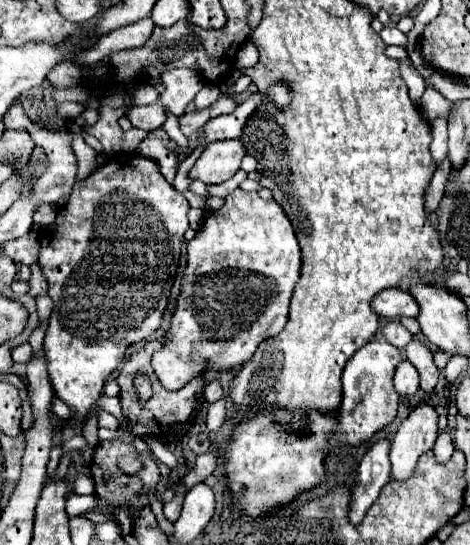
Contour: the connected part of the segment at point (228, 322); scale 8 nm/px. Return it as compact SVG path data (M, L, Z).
M240 188L232 192L226 204L214 216L208 216L196 238L188 242L188 266L182 276L178 306L166 342L152 358L154 372L164 388L180 390L194 376L204 376L210 366L214 372L228 372L248 362L258 344L280 332L278 328L286 324L292 288L298 278L300 246L284 210L272 200L262 200L256 192L244 192Z

